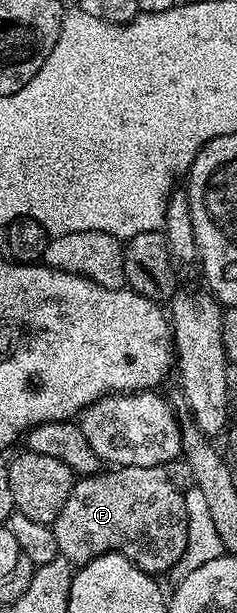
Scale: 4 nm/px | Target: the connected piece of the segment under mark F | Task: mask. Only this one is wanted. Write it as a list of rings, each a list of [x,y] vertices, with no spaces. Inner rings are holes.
[[[123,465],[74,480],[71,495],[52,524],[60,556],[80,567],[104,553],[122,553],[145,573],[168,574],[188,545],[185,494],[177,490],[169,471],[160,465]]]

